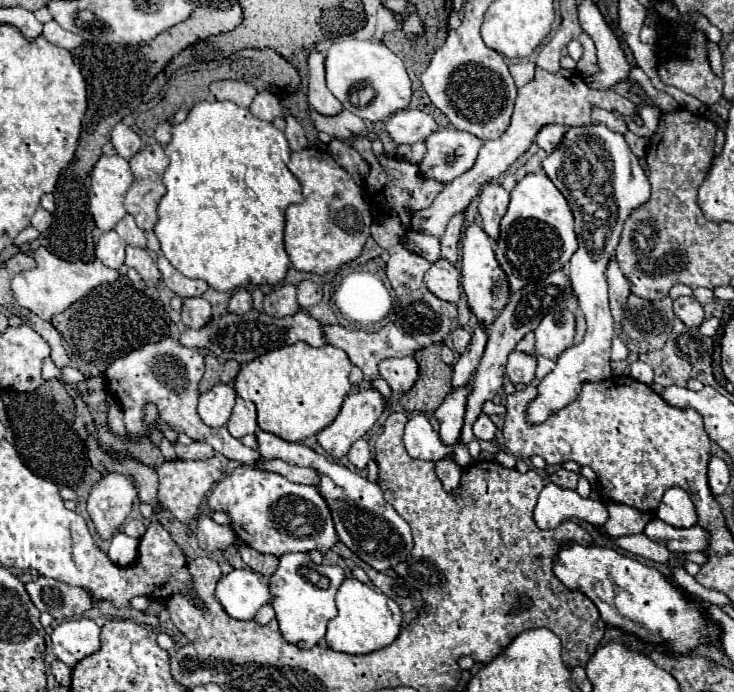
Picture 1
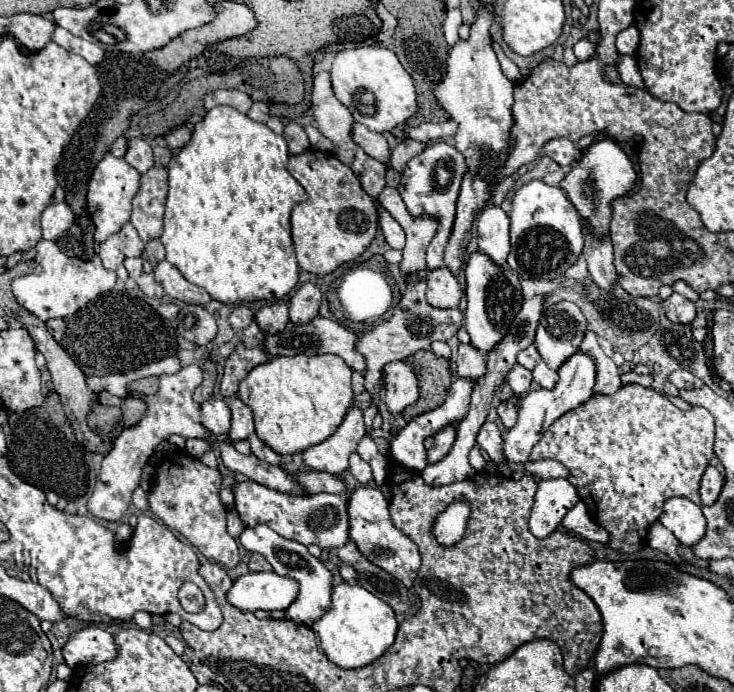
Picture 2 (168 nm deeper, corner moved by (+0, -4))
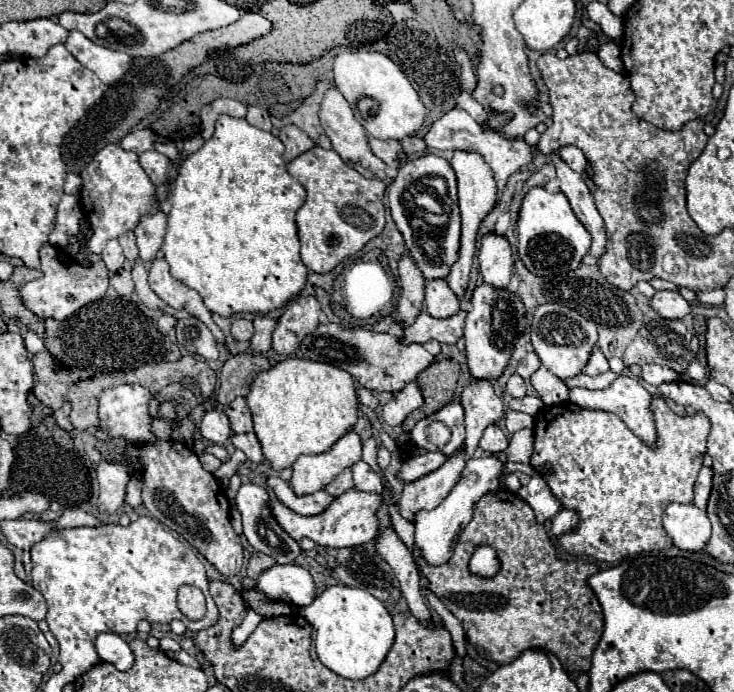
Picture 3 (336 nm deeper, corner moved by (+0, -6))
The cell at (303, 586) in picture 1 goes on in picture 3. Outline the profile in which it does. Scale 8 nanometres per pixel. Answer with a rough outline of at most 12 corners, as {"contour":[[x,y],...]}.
{"contour":[[243,484],[235,508],[243,534],[277,564],[295,562],[301,546],[271,514],[267,488]]}

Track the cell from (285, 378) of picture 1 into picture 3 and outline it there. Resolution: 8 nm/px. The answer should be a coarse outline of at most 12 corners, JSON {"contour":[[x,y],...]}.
{"contour":[[285,358],[247,394],[273,470],[357,422],[353,378]]}

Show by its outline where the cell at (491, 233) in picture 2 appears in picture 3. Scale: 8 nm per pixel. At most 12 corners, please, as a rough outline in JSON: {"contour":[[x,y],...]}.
{"contour":[[503,236],[481,242],[479,272],[485,284],[507,288],[513,254]]}

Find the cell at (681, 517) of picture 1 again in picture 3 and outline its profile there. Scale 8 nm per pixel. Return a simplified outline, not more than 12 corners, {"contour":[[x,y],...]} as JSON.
{"contour":[[669,504],[663,526],[673,544],[703,550],[711,536],[707,512]]}

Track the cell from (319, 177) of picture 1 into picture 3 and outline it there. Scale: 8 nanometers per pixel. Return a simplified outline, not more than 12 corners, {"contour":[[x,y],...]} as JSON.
{"contour":[[335,150],[287,170],[303,264],[319,274],[385,228],[385,182]]}

